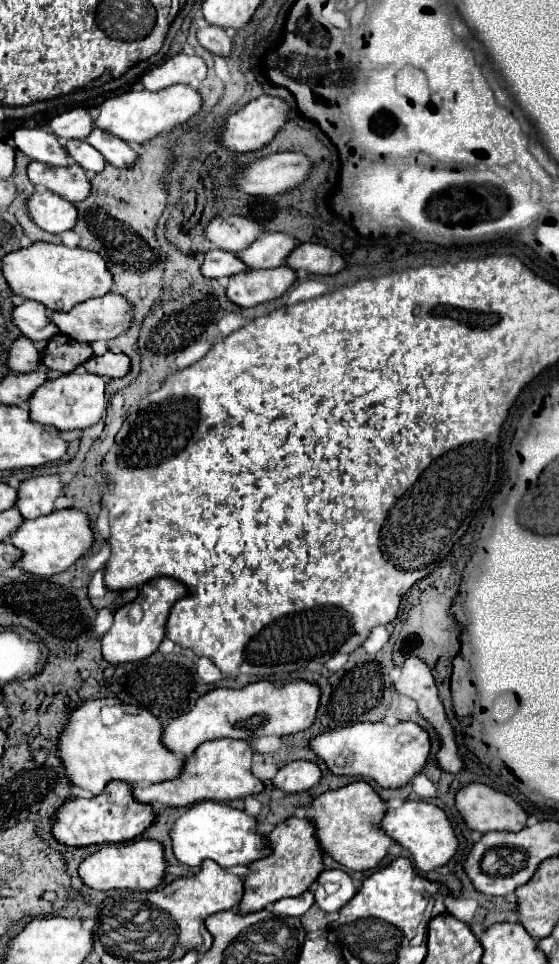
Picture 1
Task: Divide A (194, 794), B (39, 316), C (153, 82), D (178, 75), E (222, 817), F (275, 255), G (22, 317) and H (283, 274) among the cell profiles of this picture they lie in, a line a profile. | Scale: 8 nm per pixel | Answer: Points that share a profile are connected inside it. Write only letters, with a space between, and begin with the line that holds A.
A
B G
C D
E
F
H

